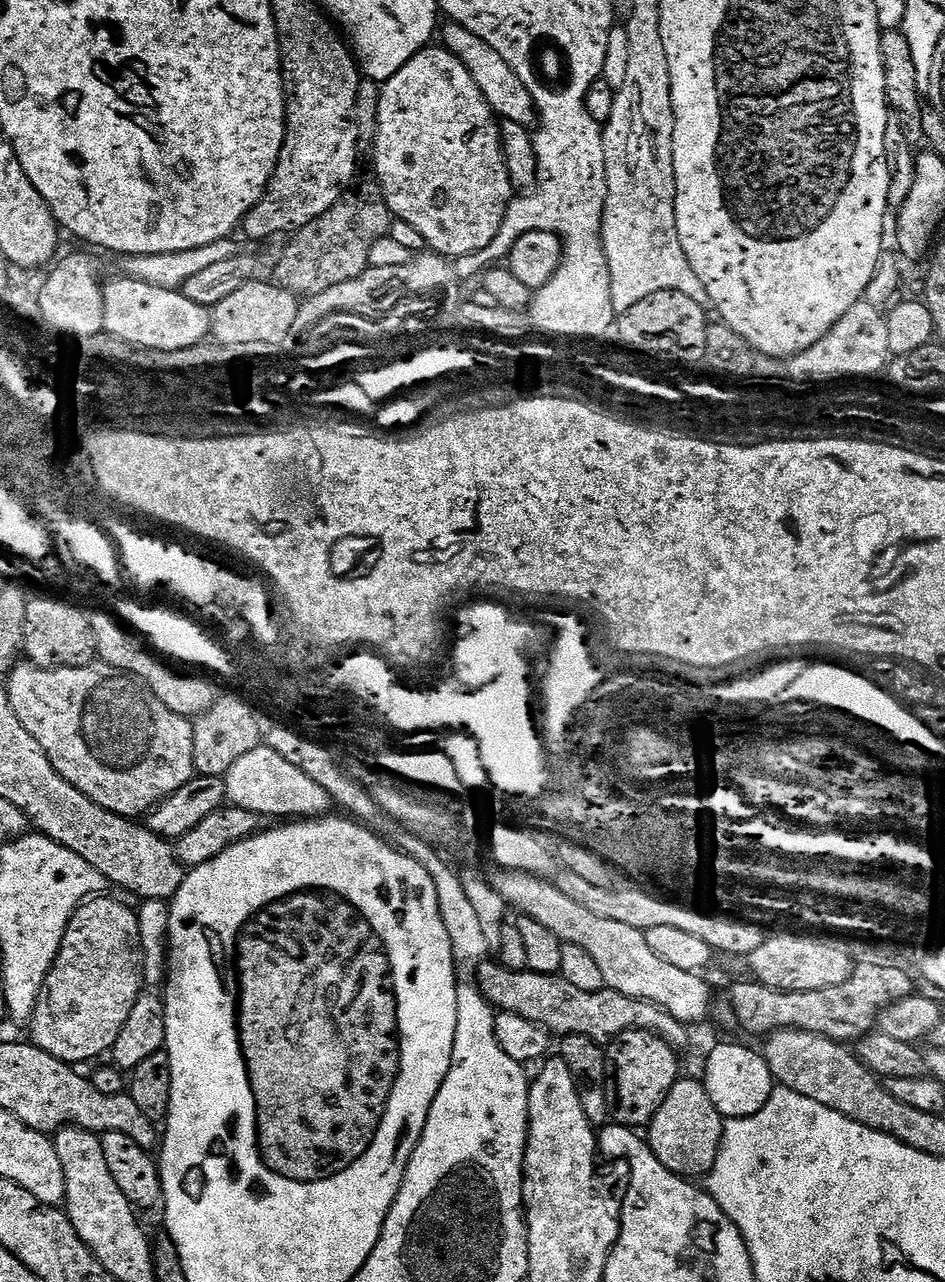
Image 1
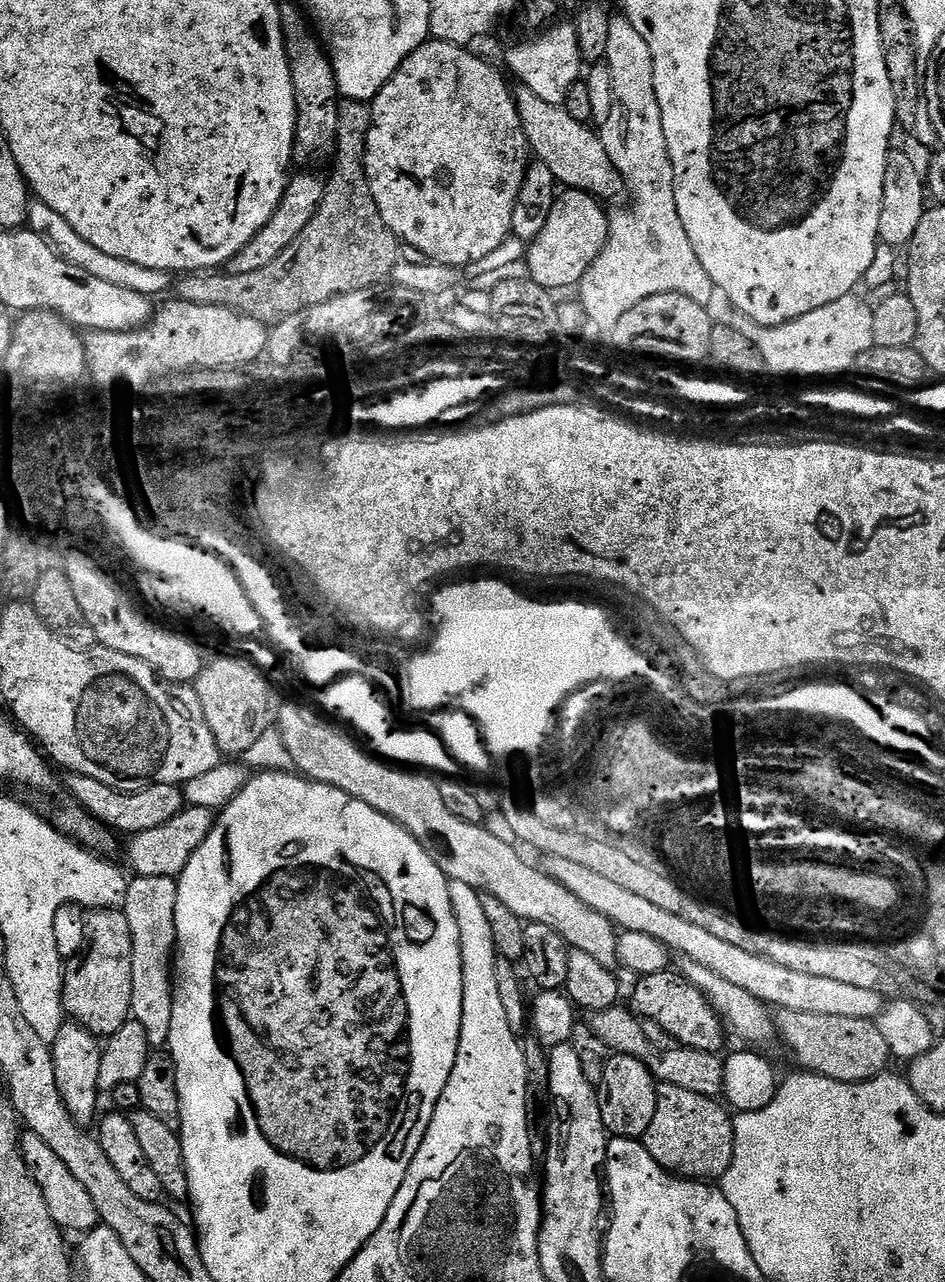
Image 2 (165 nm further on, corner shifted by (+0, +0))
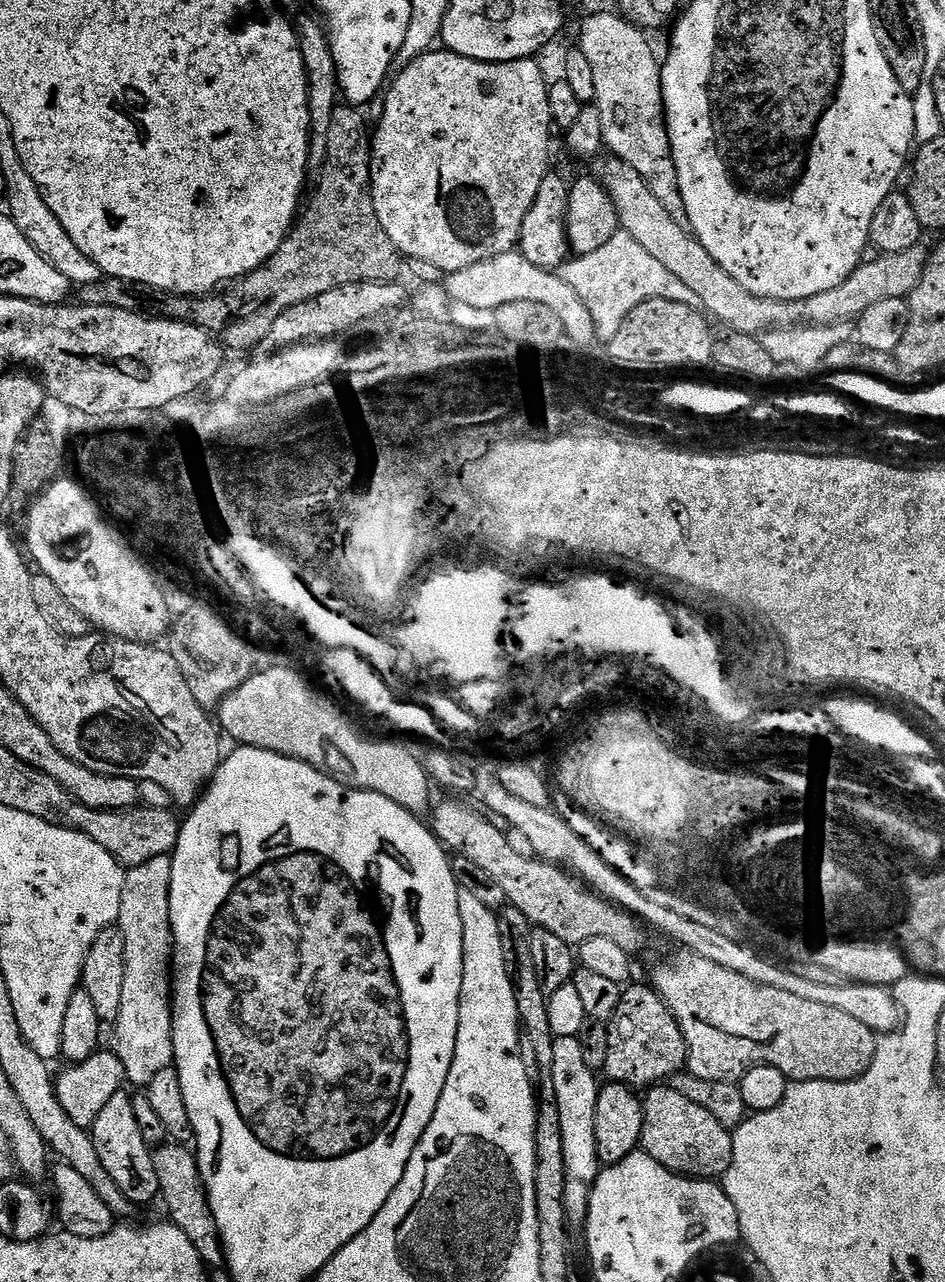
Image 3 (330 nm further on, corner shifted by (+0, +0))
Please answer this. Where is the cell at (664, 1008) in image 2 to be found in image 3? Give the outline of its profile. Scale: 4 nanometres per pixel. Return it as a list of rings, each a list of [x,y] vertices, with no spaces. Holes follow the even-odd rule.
[[[629,983],[623,989],[618,1008],[607,1025],[608,1053],[603,1075],[608,1076],[611,1083],[626,1084],[633,1090],[648,1090],[685,1071],[688,1047],[664,999],[647,983],[636,983]]]

